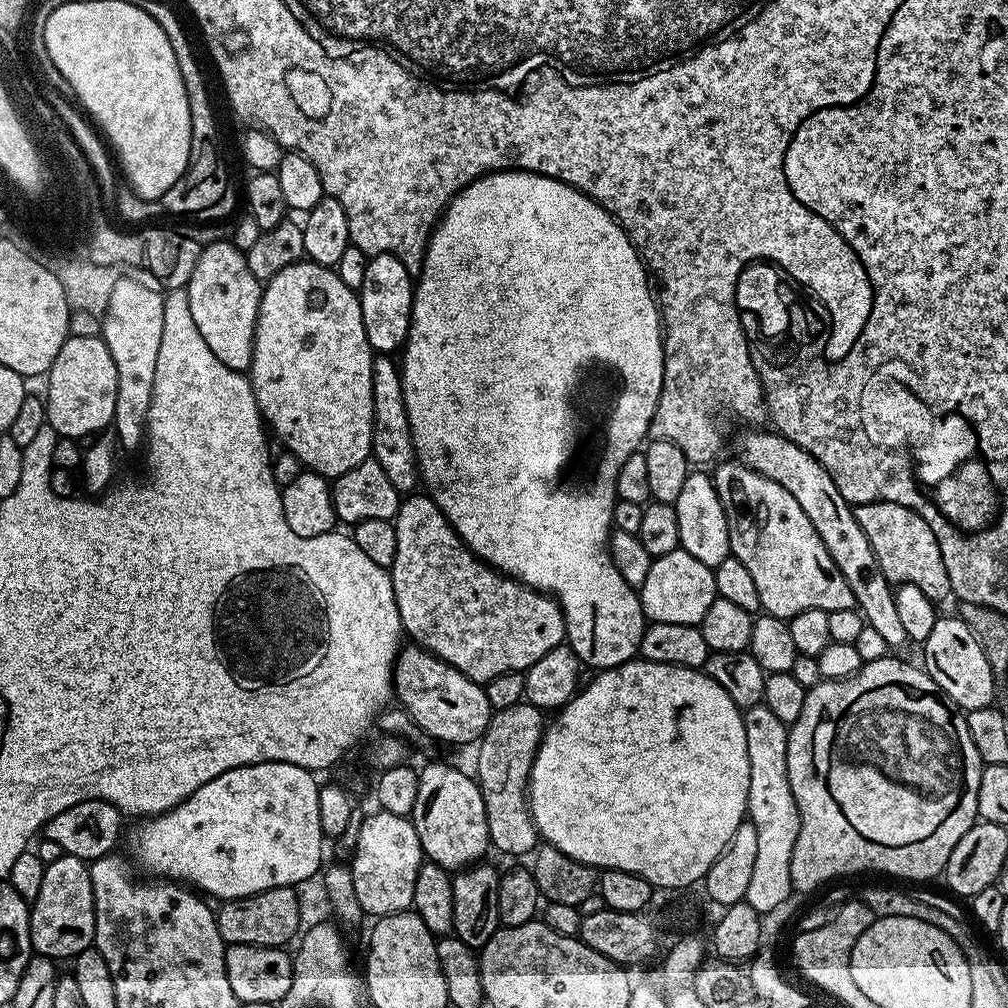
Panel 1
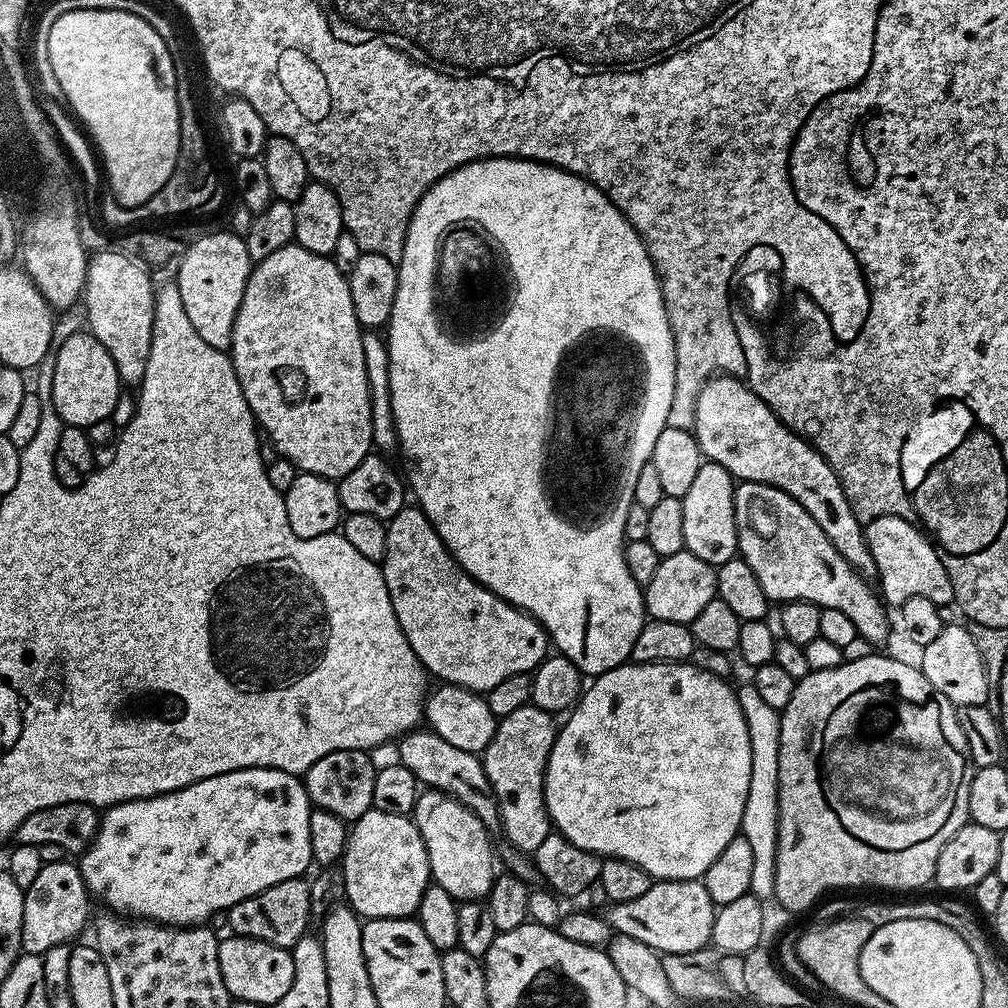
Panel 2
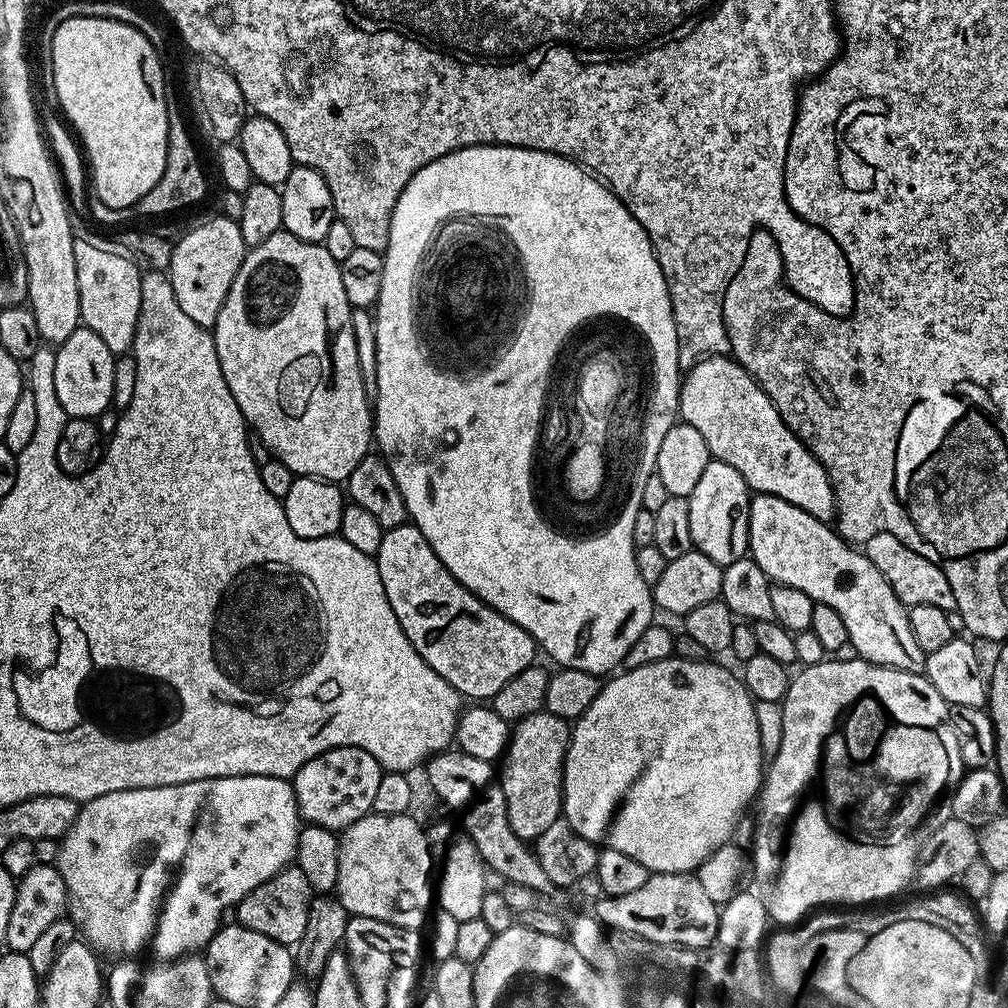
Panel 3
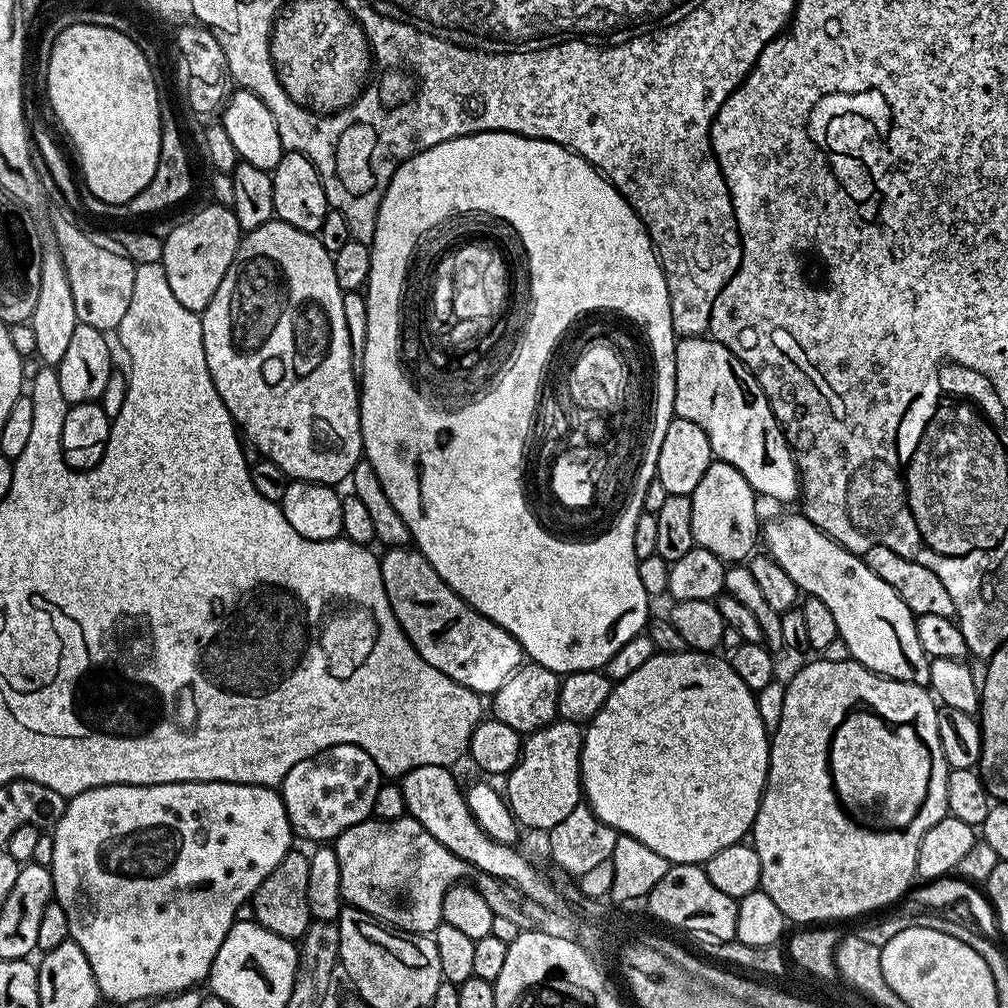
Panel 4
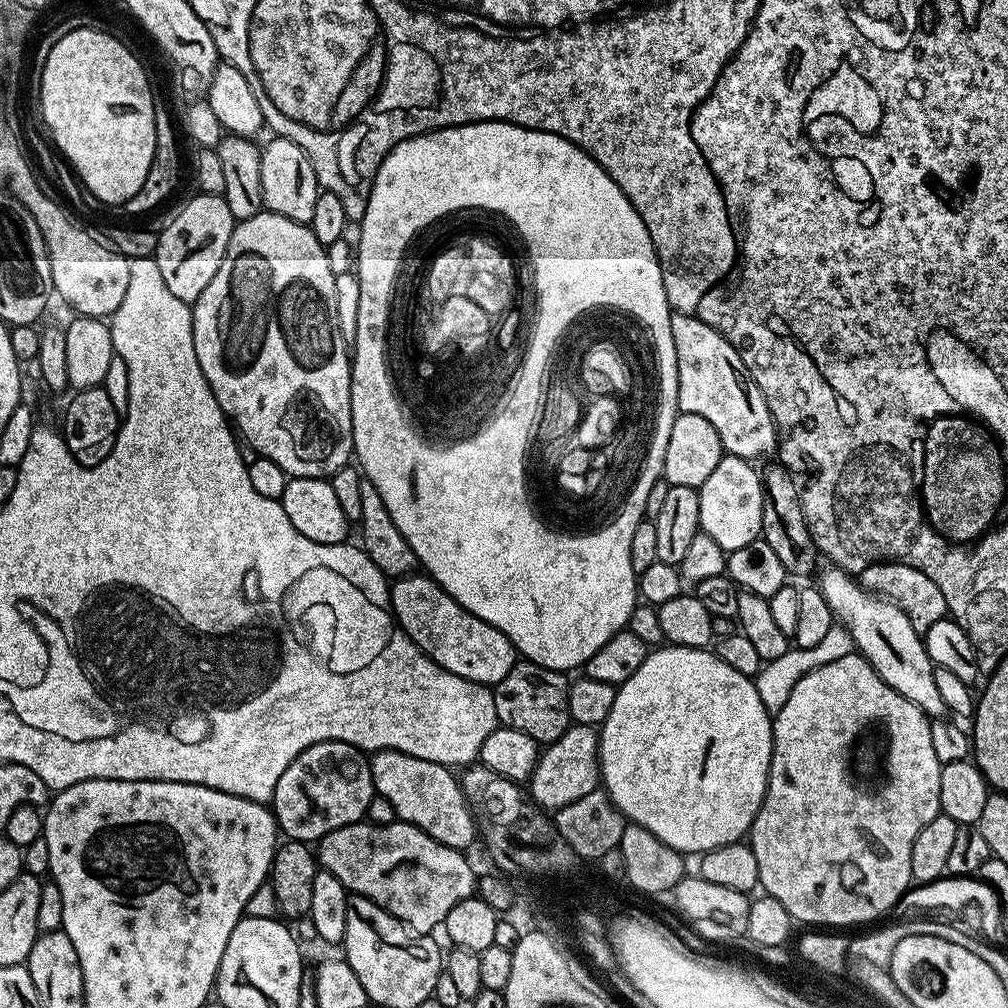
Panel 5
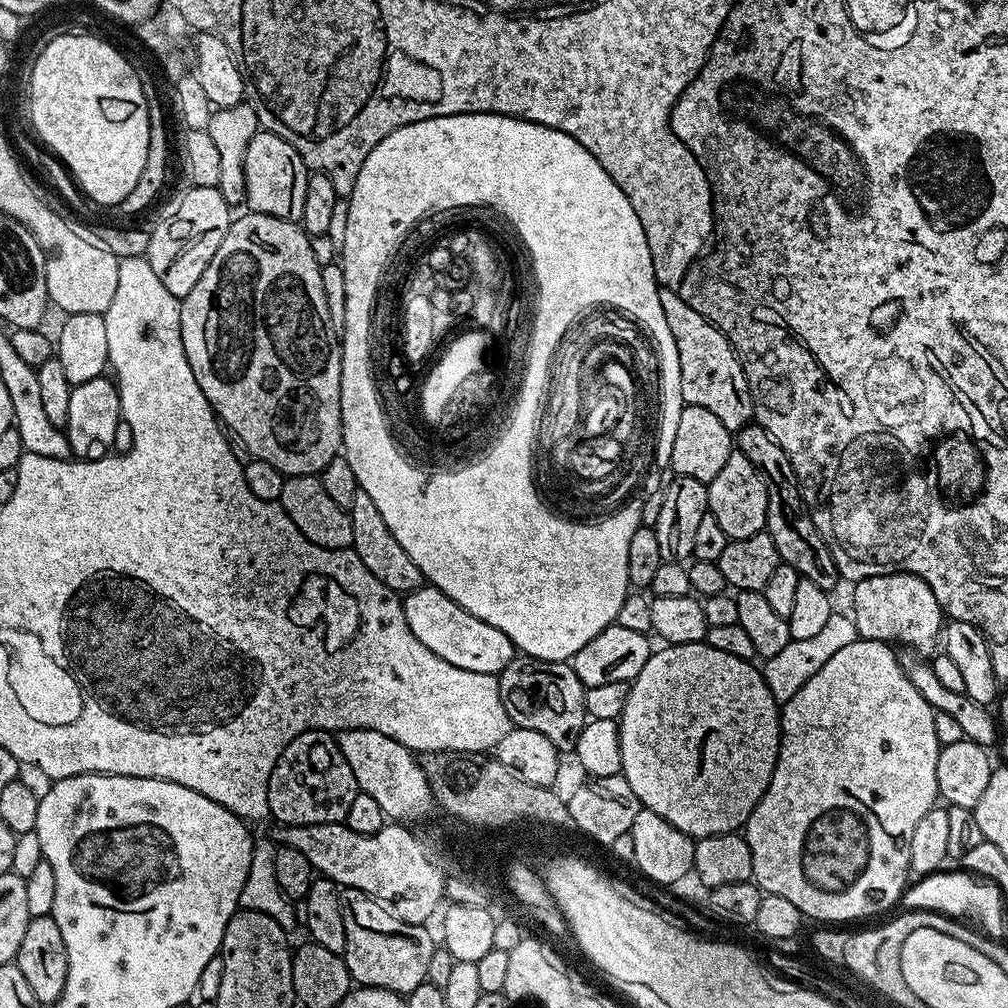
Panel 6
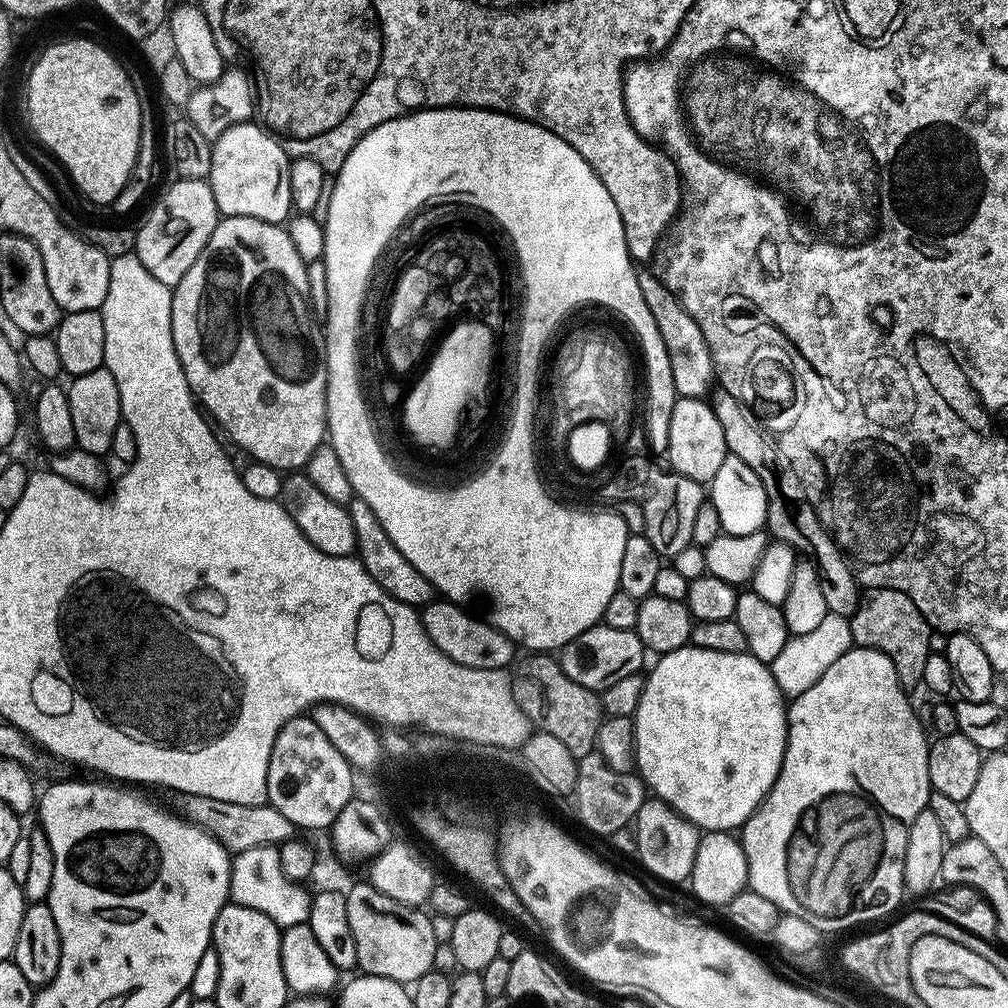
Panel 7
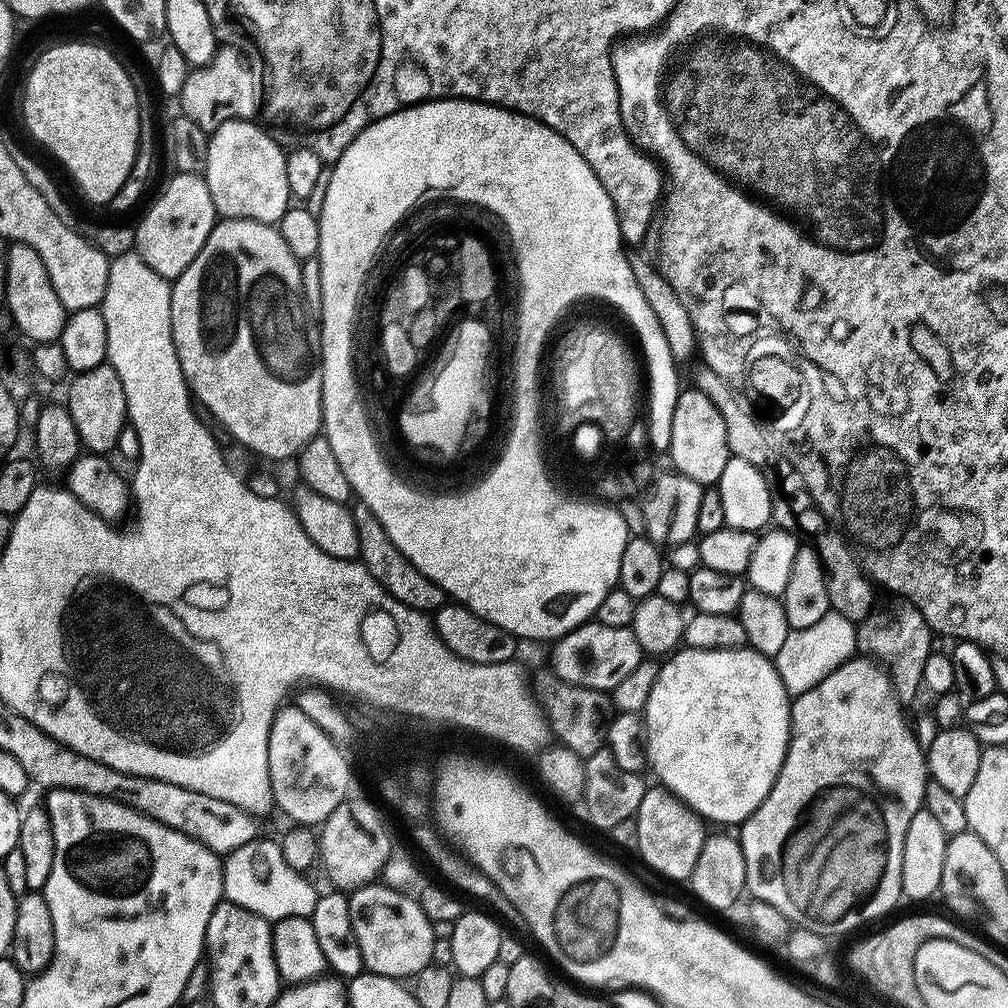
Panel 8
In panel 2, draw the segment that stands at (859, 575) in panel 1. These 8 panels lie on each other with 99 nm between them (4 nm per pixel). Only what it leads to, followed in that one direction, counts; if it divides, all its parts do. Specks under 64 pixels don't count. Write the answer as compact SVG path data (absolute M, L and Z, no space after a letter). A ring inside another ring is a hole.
M717 374L700 387L694 435L705 461L722 466L737 481L769 484L793 496L822 526L851 568L865 578L876 576L874 558L864 545L861 521L852 513L834 470L804 437L791 432L743 379Z

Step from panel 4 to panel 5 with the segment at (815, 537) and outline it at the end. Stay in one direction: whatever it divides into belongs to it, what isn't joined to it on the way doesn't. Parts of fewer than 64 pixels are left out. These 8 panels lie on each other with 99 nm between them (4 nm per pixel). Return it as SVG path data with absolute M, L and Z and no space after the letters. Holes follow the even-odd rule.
M828 566L824 573L821 571L819 595L830 606L833 617L843 627L847 628L852 636L855 651L863 656L871 664L878 675L888 683L891 688L898 690L898 694L907 697L916 706L927 712L929 717L940 718L945 715L946 709L942 702L942 694L938 690L938 685L934 682L934 665L928 656L928 651L924 649L924 642L921 633L908 621L908 615L899 606L892 603L887 598L881 598L873 594L867 588L861 588L859 583L843 568Z

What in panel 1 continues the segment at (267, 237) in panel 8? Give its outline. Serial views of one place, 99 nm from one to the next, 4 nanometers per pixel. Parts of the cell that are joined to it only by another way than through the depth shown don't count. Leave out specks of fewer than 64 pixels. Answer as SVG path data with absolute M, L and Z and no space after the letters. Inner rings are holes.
M305 258L297 264L286 266L278 270L263 285L258 306L258 318L256 319L256 333L252 339L252 367L250 379L254 398L260 407L260 415L266 421L267 427L272 428L280 435L283 447L292 452L304 463L305 469L317 472L325 478L335 478L346 474L346 470L354 470L363 460L372 455L372 419L374 418L374 398L372 397L372 362L374 353L370 342L366 338L366 326L362 322L362 310L360 309L359 295L338 278L335 270L324 268L321 264L313 264Z

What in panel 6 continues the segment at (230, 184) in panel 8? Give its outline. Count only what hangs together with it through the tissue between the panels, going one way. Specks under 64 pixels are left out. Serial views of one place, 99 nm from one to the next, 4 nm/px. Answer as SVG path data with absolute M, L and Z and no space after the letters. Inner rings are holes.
M258 130L244 147L244 199L251 211L291 217L304 202L309 175L306 161L291 139Z

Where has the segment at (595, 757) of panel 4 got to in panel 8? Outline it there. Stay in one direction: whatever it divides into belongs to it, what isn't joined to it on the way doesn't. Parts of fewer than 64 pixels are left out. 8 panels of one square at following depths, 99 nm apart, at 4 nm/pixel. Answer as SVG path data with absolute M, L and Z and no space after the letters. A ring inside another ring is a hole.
M685 647L677 650L660 664L660 673L654 684L654 690L650 690L650 698L646 702L642 713L644 731L646 733L646 751L650 761L650 768L656 771L656 776L661 785L678 797L683 804L688 805L697 816L705 821L713 820L716 824L743 825L751 816L753 810L766 798L768 791L774 786L776 775L784 761L784 755L788 752L788 737L792 726L792 706L790 693L784 688L782 678L778 674L775 663L769 657L760 652L753 652L751 648L731 648L730 650L702 650L701 648Z

